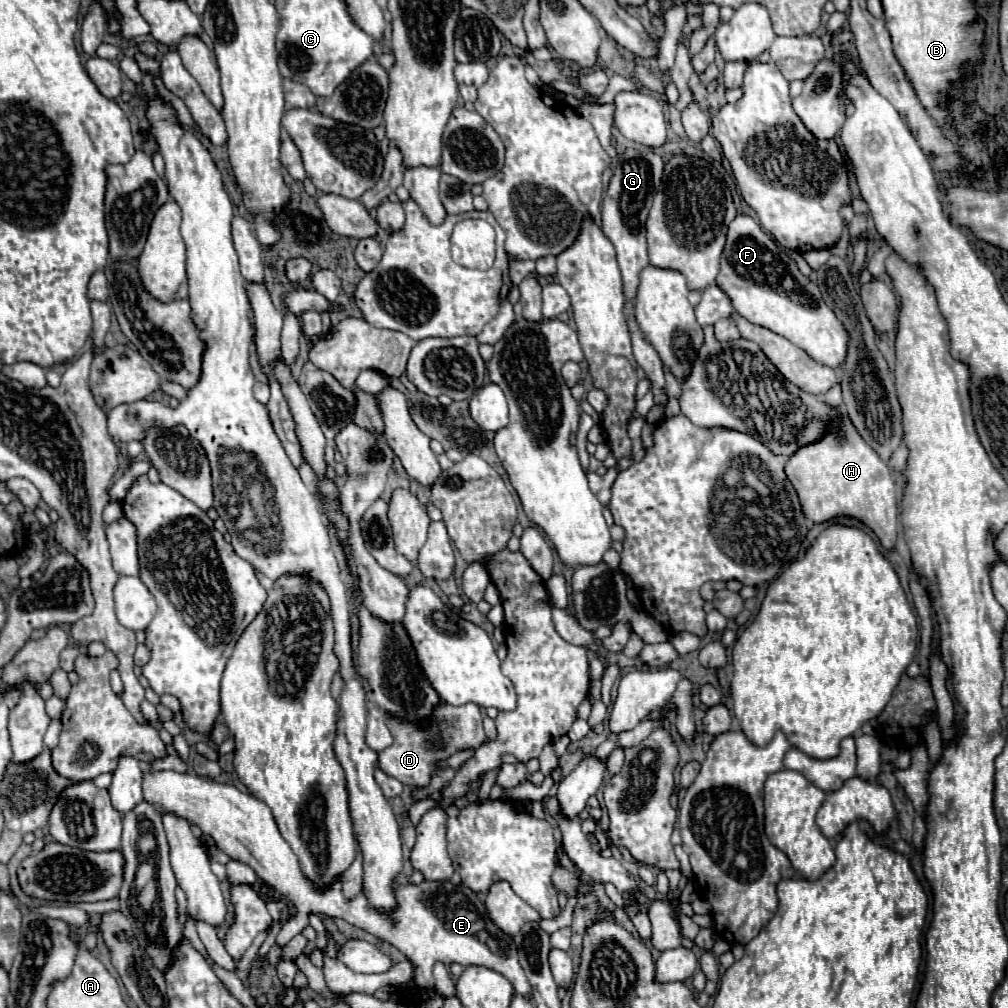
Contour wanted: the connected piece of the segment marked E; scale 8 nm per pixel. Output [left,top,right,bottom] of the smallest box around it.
[144,771,532,999]

